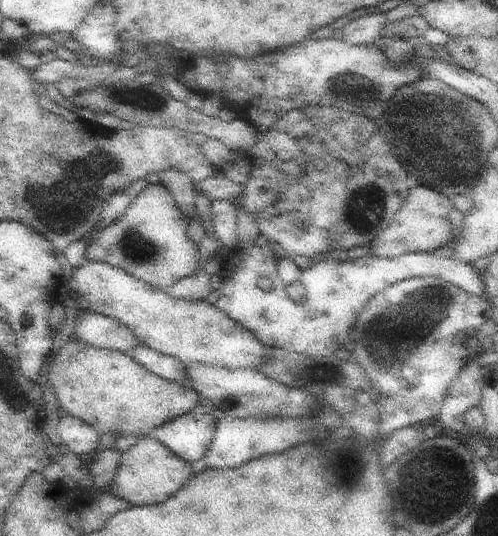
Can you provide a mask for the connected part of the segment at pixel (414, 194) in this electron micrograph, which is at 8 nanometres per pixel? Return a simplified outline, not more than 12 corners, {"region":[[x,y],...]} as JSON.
{"region":[[413,186],[371,244],[391,259],[451,245],[452,201]]}

